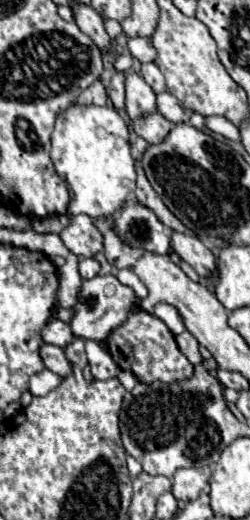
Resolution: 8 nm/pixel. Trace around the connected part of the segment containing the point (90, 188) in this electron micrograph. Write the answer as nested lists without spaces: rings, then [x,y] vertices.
[[[74,104],[56,120],[52,132],[52,162],[56,172],[68,182],[70,204],[66,216],[86,214],[90,218],[112,216],[124,206],[136,188],[134,158],[130,154],[130,132],[116,108]]]

